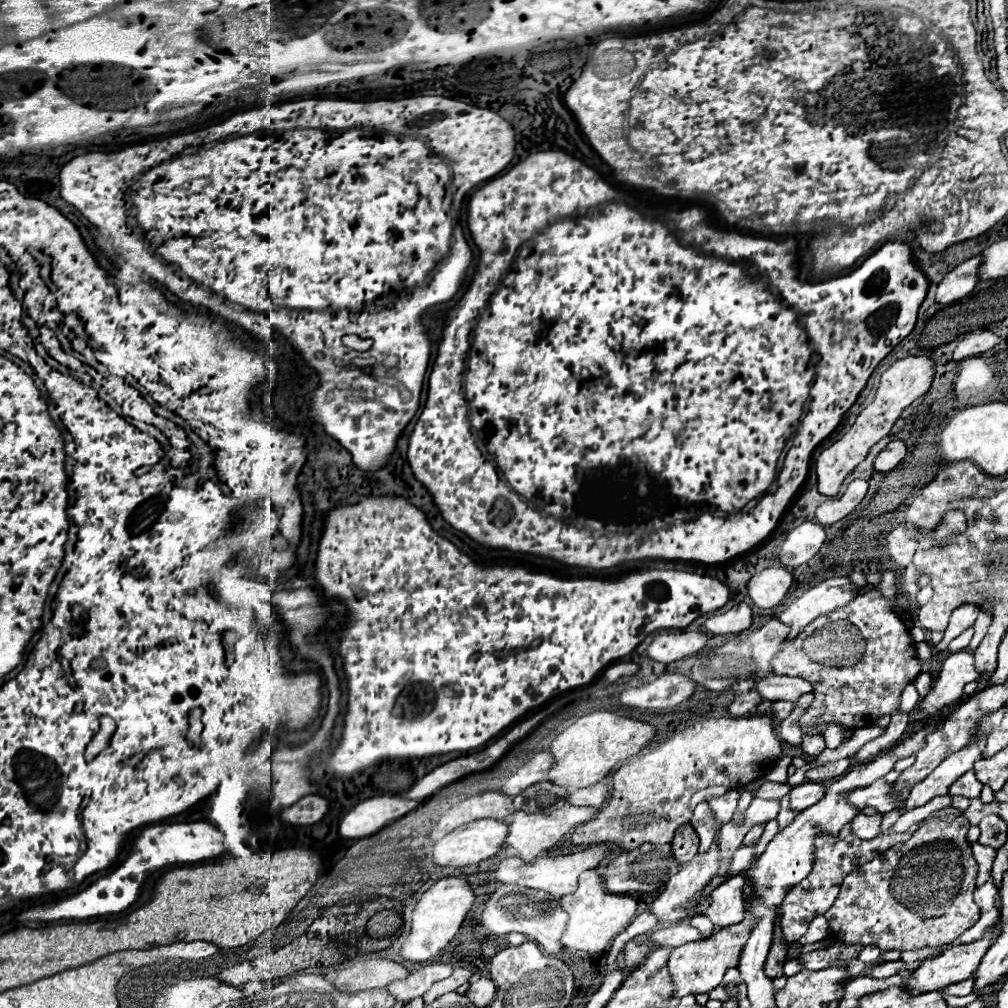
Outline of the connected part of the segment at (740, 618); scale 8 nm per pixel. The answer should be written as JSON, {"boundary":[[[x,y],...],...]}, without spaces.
{"boundary":[[[746,603],[734,605],[730,611],[718,611],[706,619],[706,631],[714,635],[742,633],[752,627],[752,615]]]}

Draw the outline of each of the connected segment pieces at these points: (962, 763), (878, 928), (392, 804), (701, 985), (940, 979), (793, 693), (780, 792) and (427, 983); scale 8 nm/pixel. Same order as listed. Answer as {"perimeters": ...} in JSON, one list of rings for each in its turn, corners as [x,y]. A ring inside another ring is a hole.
{"perimeters":[[[[978,741],[978,743],[968,745],[968,747],[964,747],[956,753],[950,753],[924,781],[920,781],[912,787],[910,797],[898,809],[900,811],[910,811],[914,807],[926,805],[930,799],[934,799],[938,795],[946,795],[950,785],[958,777],[962,777],[966,771],[970,771],[976,761],[982,759],[984,747],[986,747],[986,741]]],[[[964,815],[948,825],[938,819],[926,821],[926,825],[918,829],[906,843],[894,845],[880,857],[874,857],[860,869],[852,871],[842,881],[834,905],[824,913],[834,939],[846,945],[874,945],[880,949],[880,953],[886,953],[890,949],[914,951],[922,947],[938,947],[950,943],[966,929],[970,929],[980,919],[980,909],[972,897],[978,863],[972,857],[972,847],[966,839],[968,829],[970,823]]],[[[382,795],[382,797],[372,797],[372,799],[366,799],[362,801],[360,805],[356,805],[340,823],[340,835],[346,837],[346,839],[362,839],[362,837],[370,837],[374,833],[378,833],[382,827],[386,827],[388,823],[404,817],[406,813],[410,813],[412,809],[416,809],[418,801],[408,801],[406,797],[388,797],[388,795]]],[[[746,917],[738,925],[730,925],[726,929],[716,931],[706,941],[696,941],[696,943],[686,943],[686,945],[676,947],[672,951],[670,961],[668,961],[668,971],[670,971],[672,983],[676,987],[674,997],[684,997],[688,993],[692,993],[692,995],[696,995],[696,993],[710,993],[712,989],[716,989],[722,983],[724,973],[730,967],[738,967],[740,953],[742,953],[748,937],[752,933],[752,925],[756,925],[756,921],[752,921],[752,917]]],[[[1000,919],[994,923],[994,927],[990,927],[982,935],[982,939],[968,943],[968,945],[950,947],[940,957],[924,961],[922,967],[918,967],[912,973],[912,977],[906,985],[910,989],[910,993],[940,991],[946,985],[960,983],[960,981],[968,979],[970,975],[974,975],[986,949],[992,945],[992,941],[996,941],[996,937],[1000,933],[998,927],[1000,927]]],[[[768,675],[758,681],[756,691],[768,701],[798,701],[804,693],[812,693],[812,685],[800,677],[786,675]]],[[[765,781],[762,786],[758,789],[758,792],[754,795],[754,797],[762,798],[762,799],[778,799],[780,800],[782,797],[787,795],[791,790],[791,787],[771,781]]],[[[432,963],[432,965],[422,965],[416,967],[414,973],[410,973],[406,979],[402,981],[394,981],[390,983],[386,989],[400,1001],[410,1001],[414,997],[422,997],[436,981],[442,981],[446,977],[452,975],[452,967],[444,965],[444,963]]]]}

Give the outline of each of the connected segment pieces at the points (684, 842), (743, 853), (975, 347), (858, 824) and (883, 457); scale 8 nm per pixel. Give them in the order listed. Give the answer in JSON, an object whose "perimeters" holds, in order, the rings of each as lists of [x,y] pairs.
{"perimeters":[[[[684,825],[676,831],[672,853],[678,863],[688,863],[698,853],[698,835],[690,825]]],[[[754,845],[750,847],[738,847],[738,851],[734,853],[734,859],[732,859],[732,865],[730,865],[730,877],[732,875],[738,875],[742,871],[746,871],[750,867],[750,861],[752,861],[752,849]]],[[[978,331],[978,333],[972,333],[968,335],[966,339],[962,339],[954,351],[954,359],[956,361],[962,361],[962,359],[968,359],[968,357],[976,357],[976,355],[982,355],[990,349],[994,349],[996,345],[1000,343],[1000,339],[992,333],[992,331]]],[[[882,813],[866,817],[866,815],[856,815],[852,819],[852,833],[860,839],[874,839],[880,833],[880,823],[882,823]]],[[[894,439],[894,441],[890,441],[890,443],[886,445],[886,449],[876,457],[874,469],[876,469],[876,471],[882,471],[882,473],[892,471],[892,469],[904,459],[904,455],[906,455],[906,445],[904,445],[904,441]]]]}

